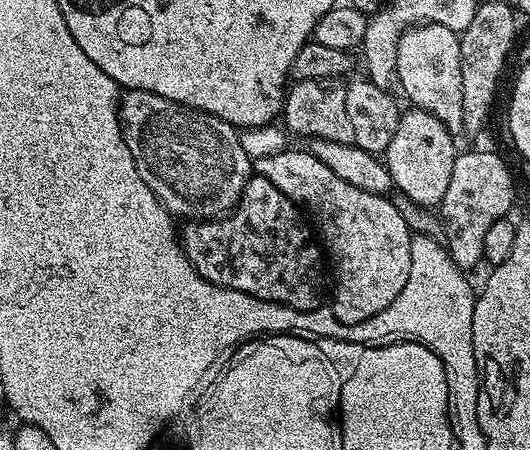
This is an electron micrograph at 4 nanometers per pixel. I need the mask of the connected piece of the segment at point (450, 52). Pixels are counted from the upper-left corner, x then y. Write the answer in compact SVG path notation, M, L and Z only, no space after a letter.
M413 24L400 37L396 53L396 82L411 105L430 112L453 136L464 130L462 120L462 60L460 34L442 24Z

